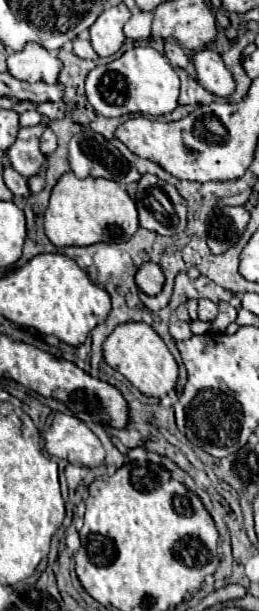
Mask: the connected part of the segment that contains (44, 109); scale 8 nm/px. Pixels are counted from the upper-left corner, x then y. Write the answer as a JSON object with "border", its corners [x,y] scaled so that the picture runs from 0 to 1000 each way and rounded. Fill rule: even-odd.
{"border":[[[174,167],[143,175],[143,182],[181,195],[236,195],[251,190],[251,172],[243,167]]]}

